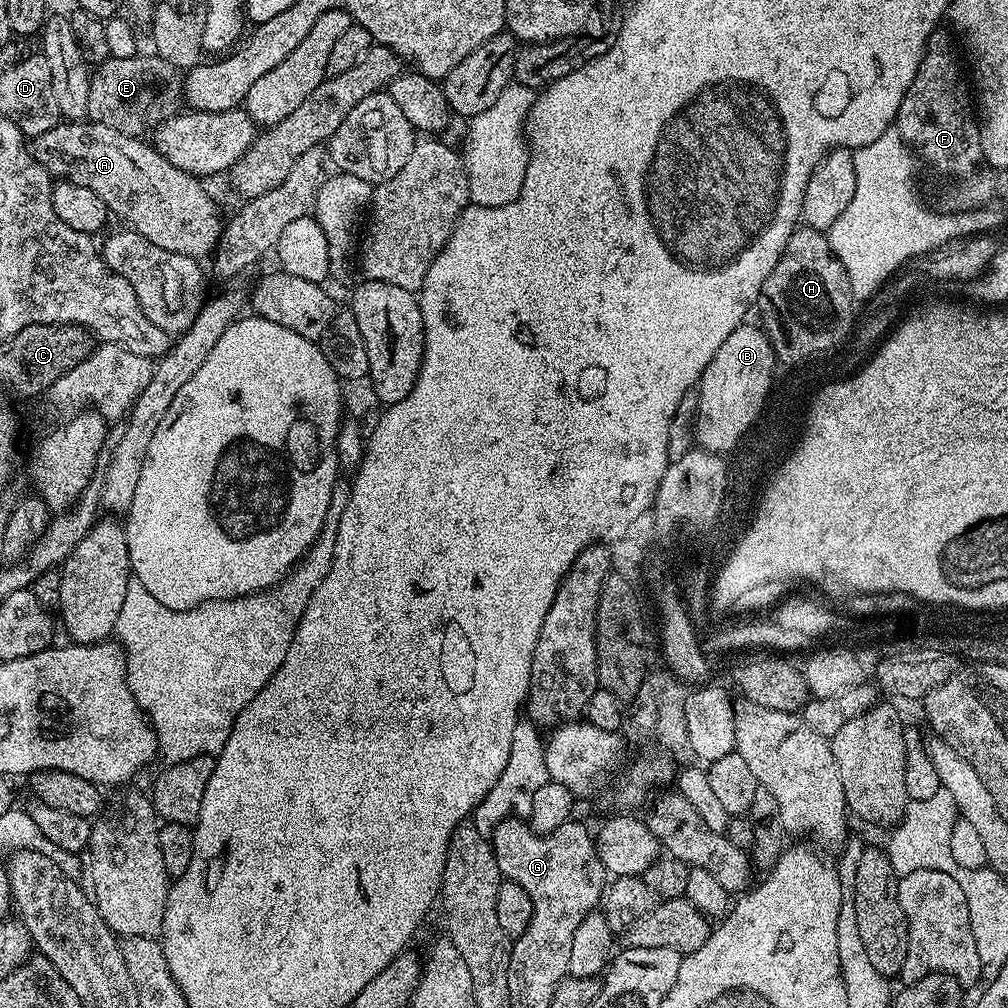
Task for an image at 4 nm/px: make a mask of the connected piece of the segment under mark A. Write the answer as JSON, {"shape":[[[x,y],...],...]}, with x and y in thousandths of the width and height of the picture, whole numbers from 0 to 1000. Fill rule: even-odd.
{"shape":[[[61,121],[31,140],[30,150],[53,176],[72,179],[101,196],[112,215],[120,214],[145,240],[173,252],[206,256],[220,233],[218,210],[195,176],[177,169],[150,142],[126,135],[113,125],[90,121]]]}

